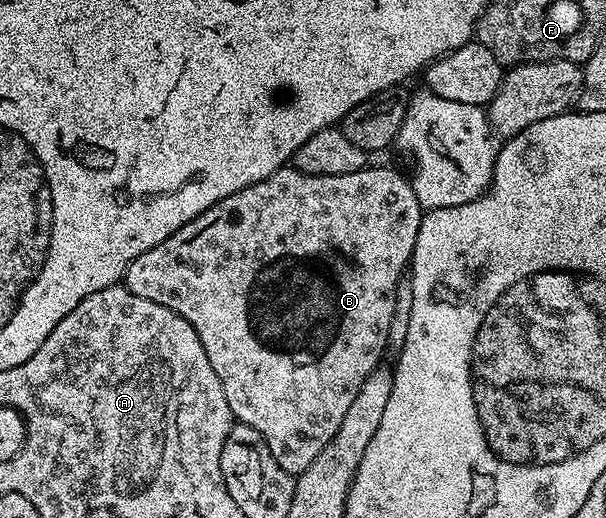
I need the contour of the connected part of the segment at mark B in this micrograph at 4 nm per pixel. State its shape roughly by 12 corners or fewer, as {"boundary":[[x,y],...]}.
{"boundary":[[282,168],[135,256],[305,471],[387,354],[412,181]]}

